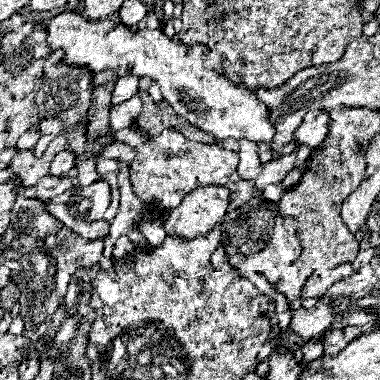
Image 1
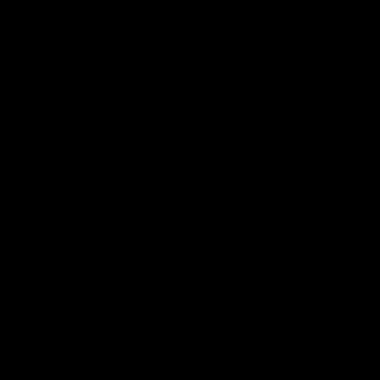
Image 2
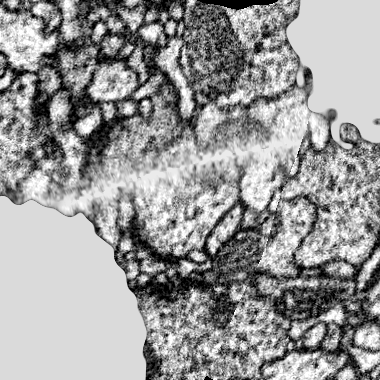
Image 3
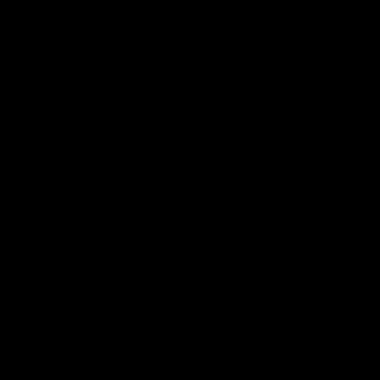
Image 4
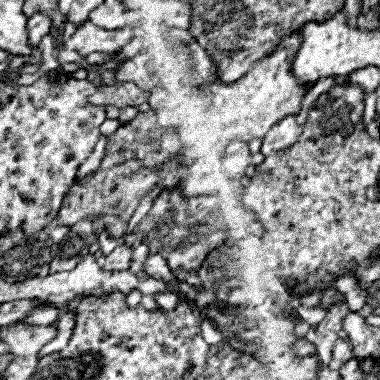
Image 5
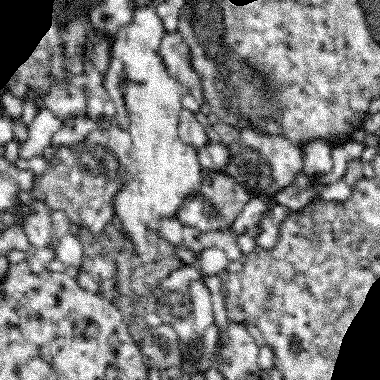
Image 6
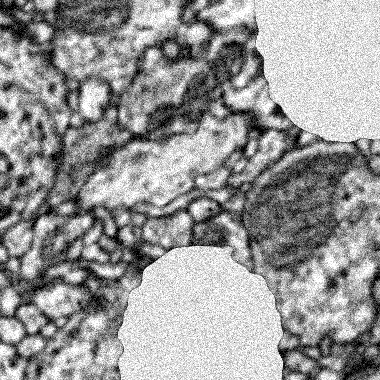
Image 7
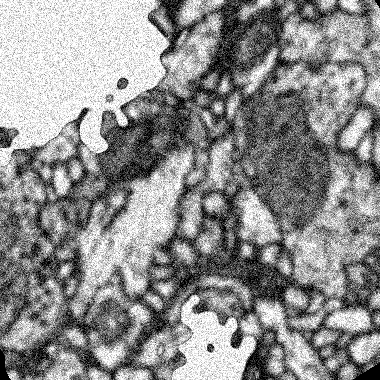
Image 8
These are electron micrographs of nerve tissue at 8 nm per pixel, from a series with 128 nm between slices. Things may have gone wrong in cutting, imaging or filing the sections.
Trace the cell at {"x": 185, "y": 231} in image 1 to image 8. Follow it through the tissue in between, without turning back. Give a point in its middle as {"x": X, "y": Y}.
{"x": 216, "y": 204}

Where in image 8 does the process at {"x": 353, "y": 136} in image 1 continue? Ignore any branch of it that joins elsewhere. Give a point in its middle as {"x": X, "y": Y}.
{"x": 329, "y": 213}

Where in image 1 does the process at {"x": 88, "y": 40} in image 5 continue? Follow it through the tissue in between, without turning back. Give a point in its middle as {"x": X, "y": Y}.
{"x": 49, "y": 1}

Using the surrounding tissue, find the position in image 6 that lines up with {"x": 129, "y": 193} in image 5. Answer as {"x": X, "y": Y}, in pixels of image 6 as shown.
{"x": 150, "y": 240}

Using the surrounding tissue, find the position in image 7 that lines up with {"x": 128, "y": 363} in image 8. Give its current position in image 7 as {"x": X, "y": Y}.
{"x": 47, "y": 300}

